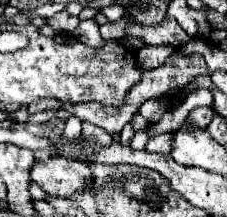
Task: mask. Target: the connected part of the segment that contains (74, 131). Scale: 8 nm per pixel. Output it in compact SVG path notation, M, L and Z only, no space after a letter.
M69 117L67 121L65 121L65 137L67 139L77 139L79 135L81 135L81 119L79 117Z

